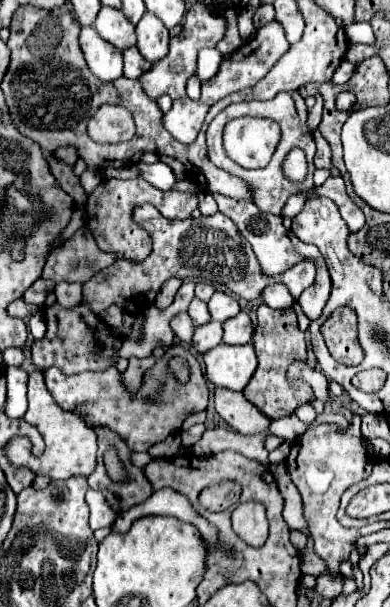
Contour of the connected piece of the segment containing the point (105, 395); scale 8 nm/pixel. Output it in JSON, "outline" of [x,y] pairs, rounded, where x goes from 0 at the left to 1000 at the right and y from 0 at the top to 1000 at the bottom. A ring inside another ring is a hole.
{"outline":[[[436,570],[415,590],[426,590],[426,600],[441,586],[472,586],[487,600],[487,629],[477,636],[456,636],[441,623],[421,629],[421,639],[410,643],[415,652],[400,652],[410,662],[374,666],[364,646],[333,646],[310,626],[313,613],[295,603],[267,610],[267,613],[210,613],[195,619],[164,619],[149,606],[123,606],[113,613],[118,639],[138,652],[138,659],[154,666],[154,672],[195,679],[221,692],[226,702],[256,699],[277,702],[282,708],[303,712],[313,722],[323,722],[328,735],[349,745],[379,745],[395,731],[426,725],[436,715],[456,715],[467,705],[467,695],[533,666],[533,636],[518,623],[518,610],[508,593],[462,570]],[[297,631],[305,631],[303,636]]]}

